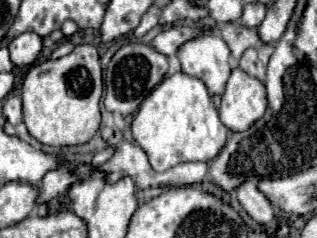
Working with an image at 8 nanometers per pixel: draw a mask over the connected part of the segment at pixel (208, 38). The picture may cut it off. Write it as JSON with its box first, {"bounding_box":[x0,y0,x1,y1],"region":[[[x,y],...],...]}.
{"bounding_box":[178,35,232,97],"region":[[[200,35],[198,39],[184,43],[178,51],[178,59],[182,63],[182,71],[202,79],[212,97],[224,93],[224,85],[232,69],[228,63],[230,49],[224,45],[220,35]]]}

